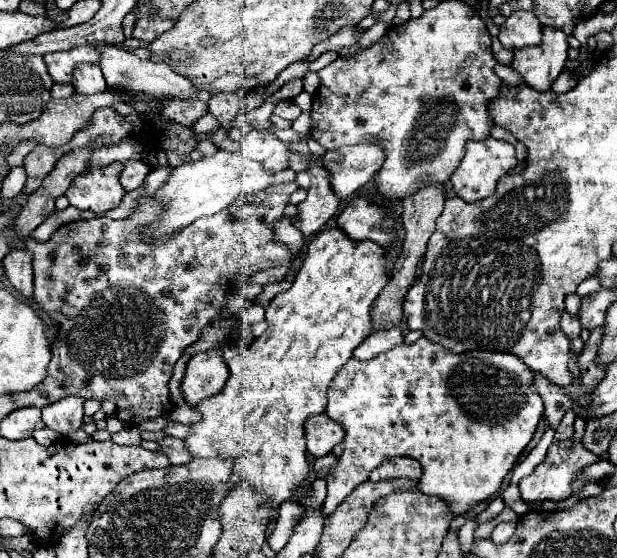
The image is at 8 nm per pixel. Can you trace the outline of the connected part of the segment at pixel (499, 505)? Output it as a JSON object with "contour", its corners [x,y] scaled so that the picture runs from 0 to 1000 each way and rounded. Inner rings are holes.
{"contour":[[[807,891],[807,894],[794,898],[794,901],[791,901],[791,909],[788,909],[788,912],[778,919],[775,937],[781,937],[781,934],[791,934],[791,930],[804,927],[804,923],[807,923],[814,912],[817,912],[817,894],[814,894],[814,891]]]}

